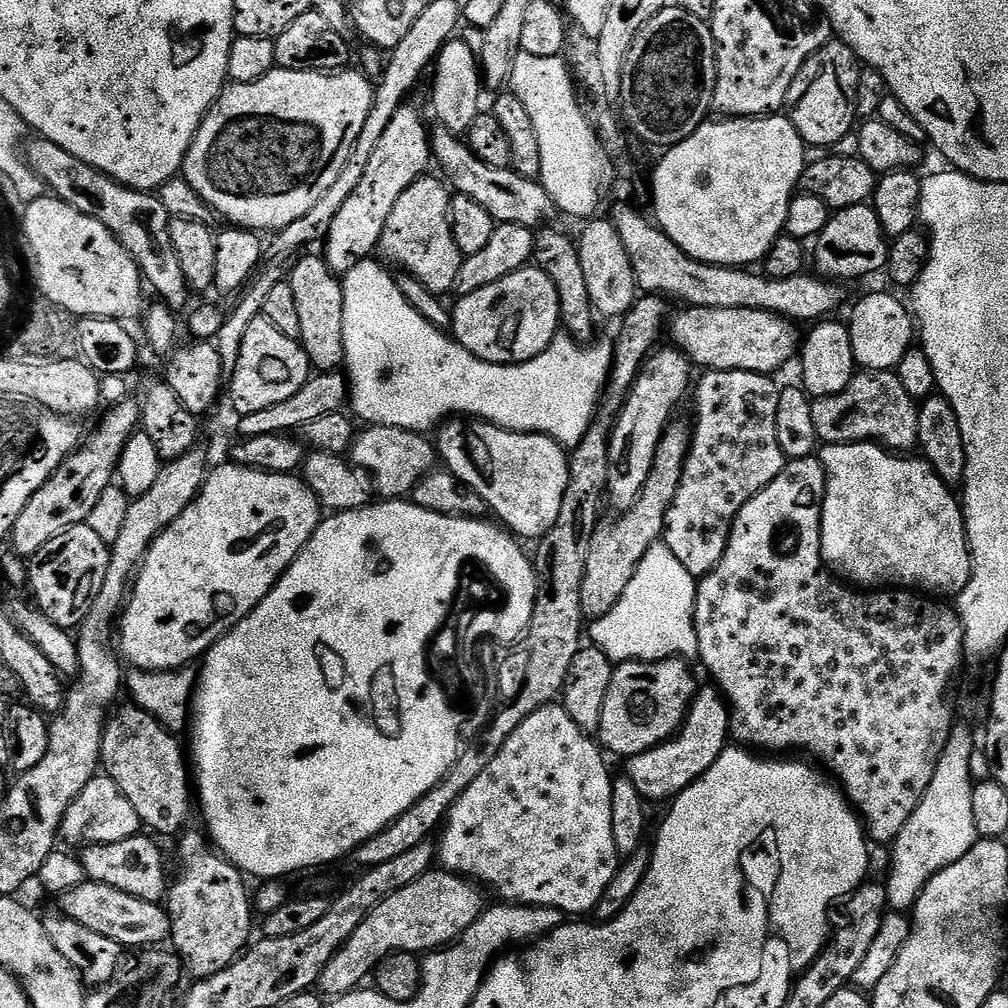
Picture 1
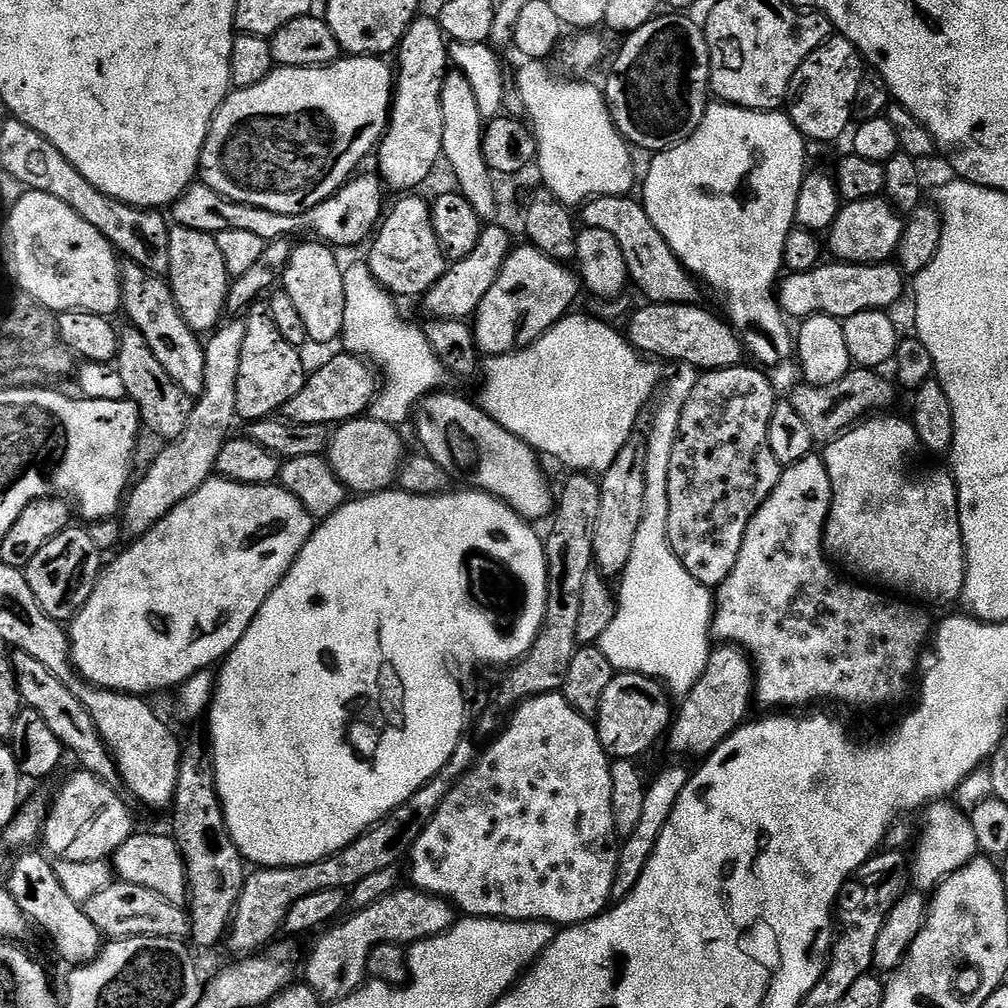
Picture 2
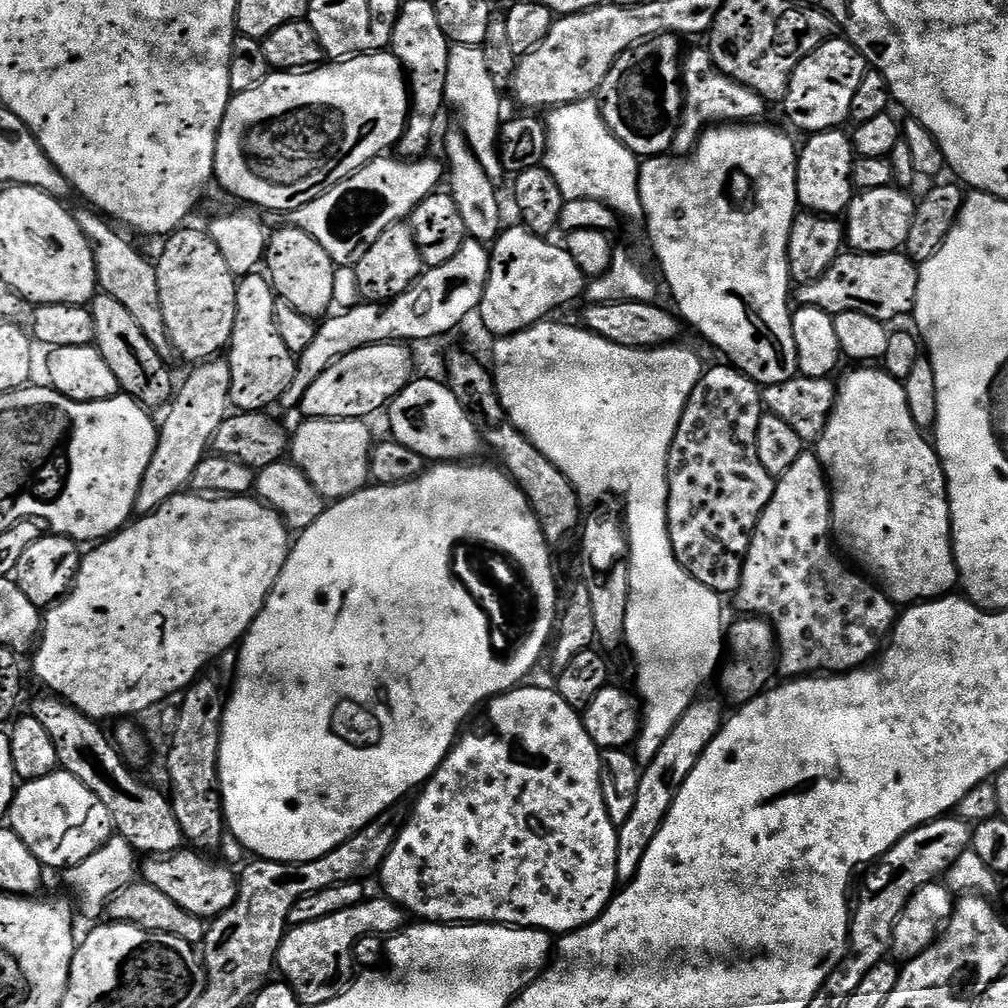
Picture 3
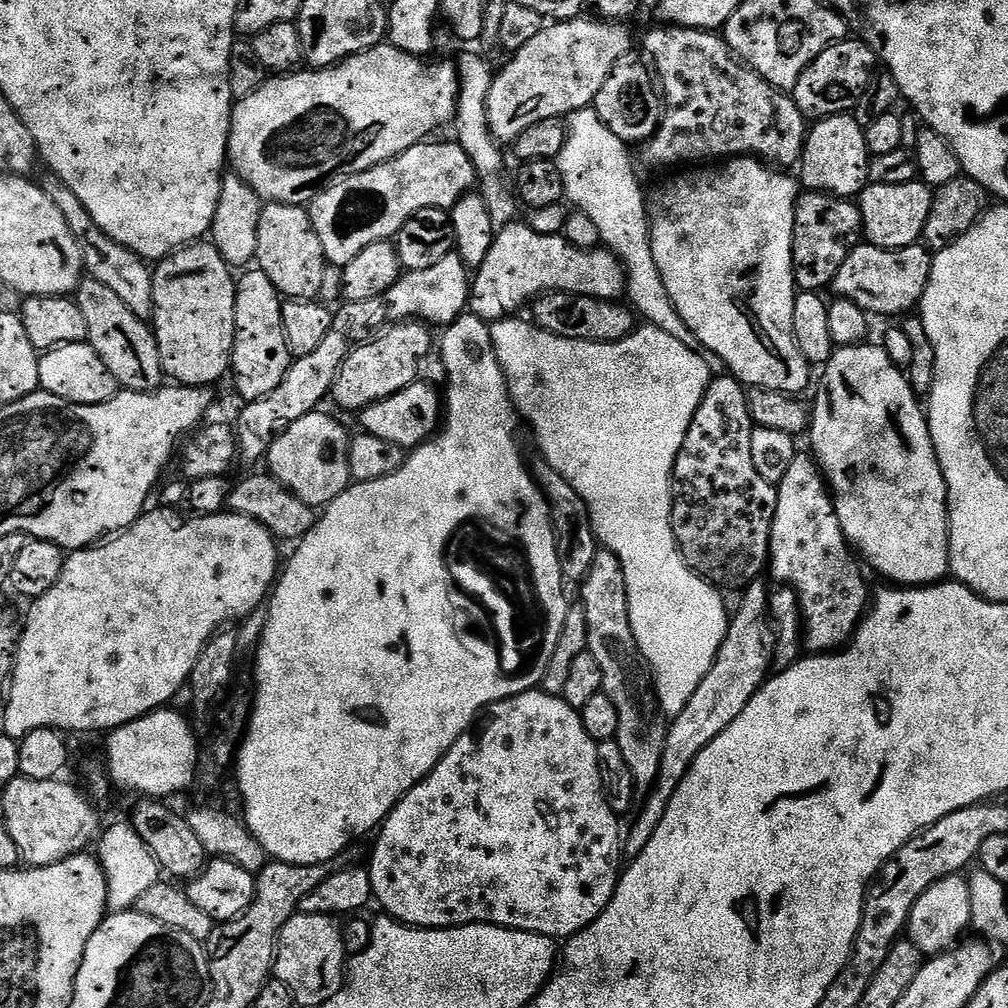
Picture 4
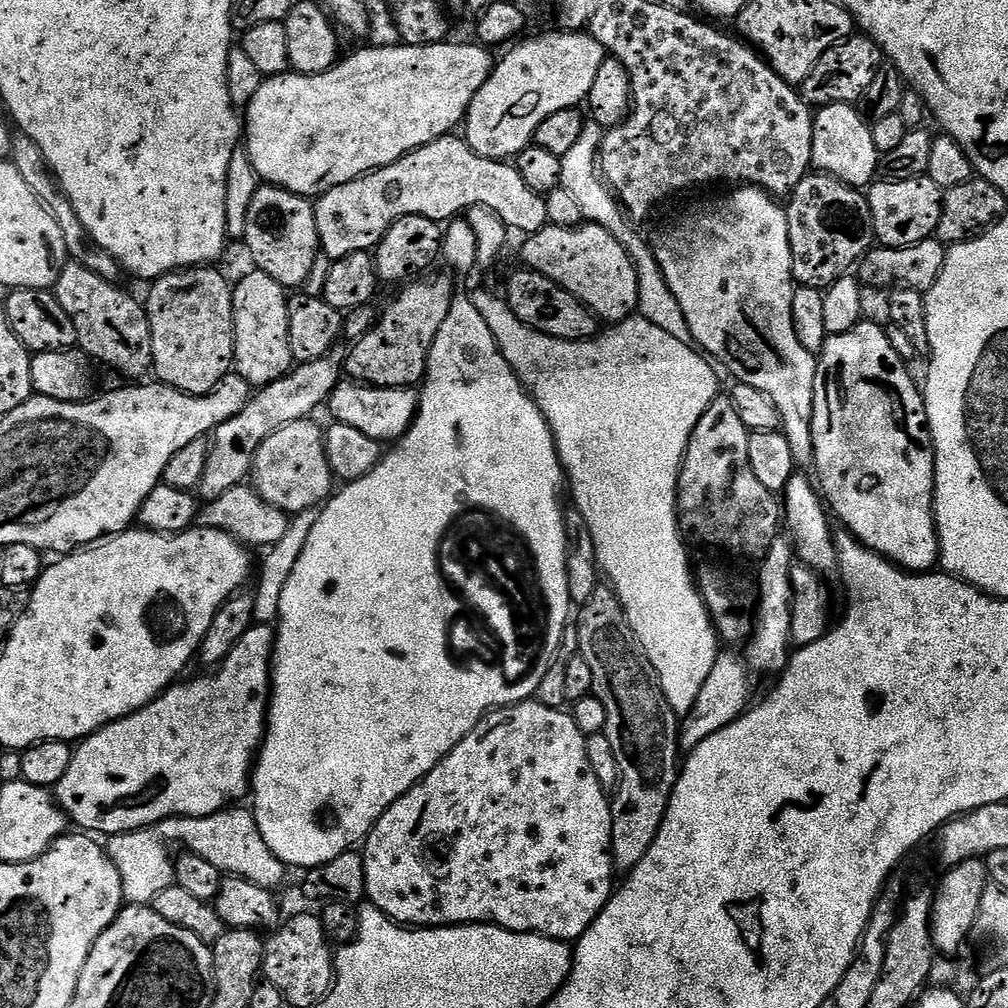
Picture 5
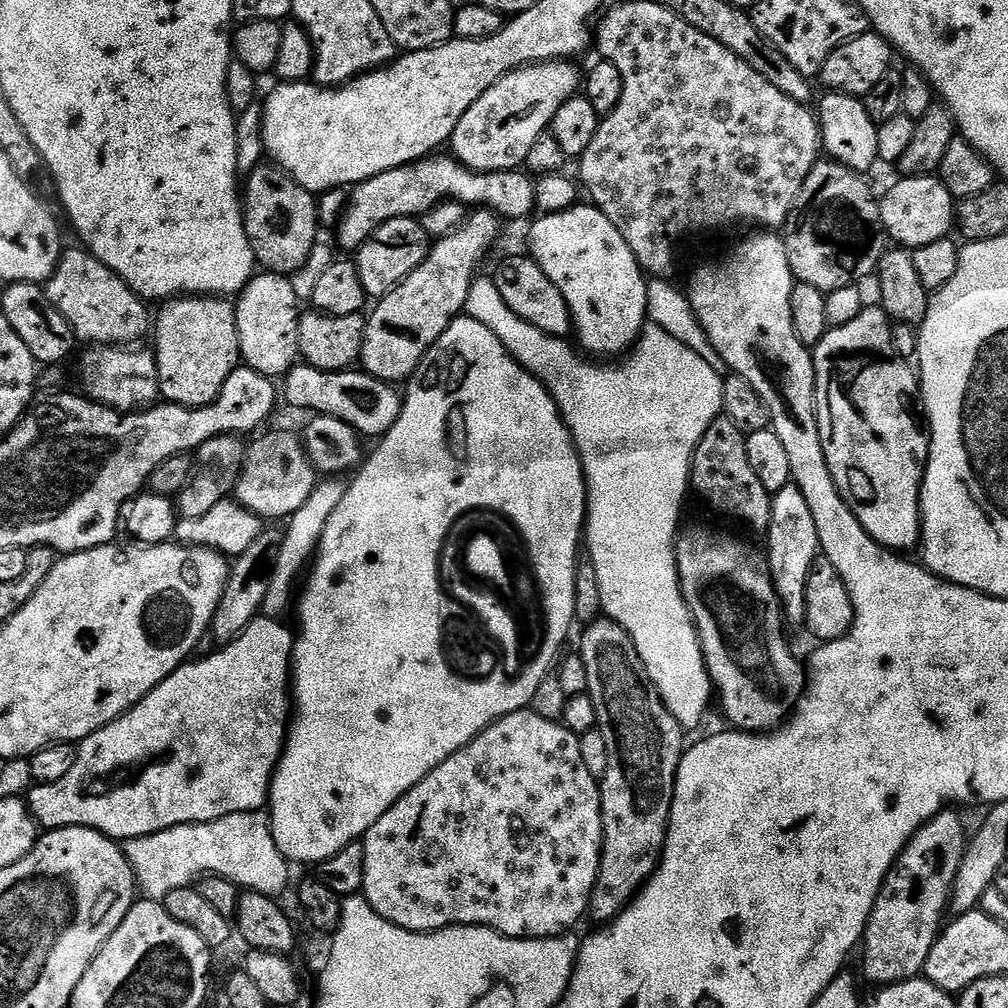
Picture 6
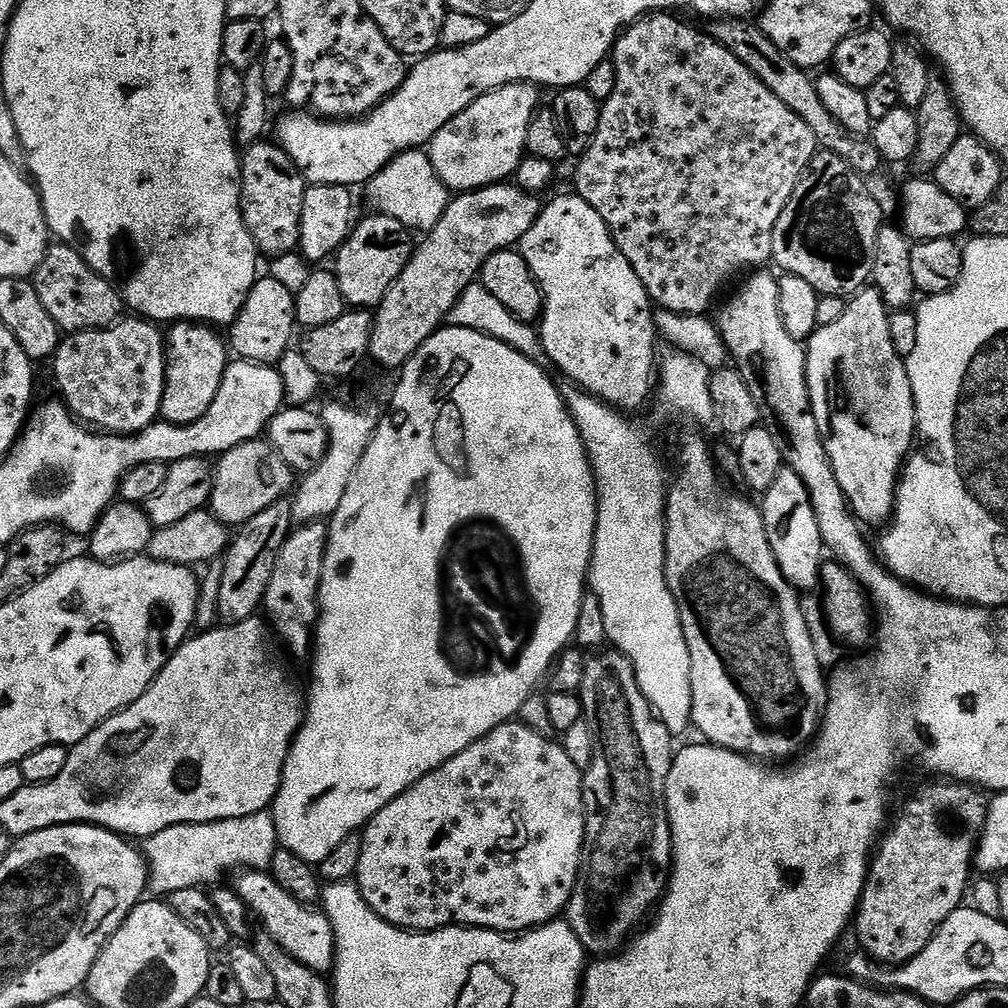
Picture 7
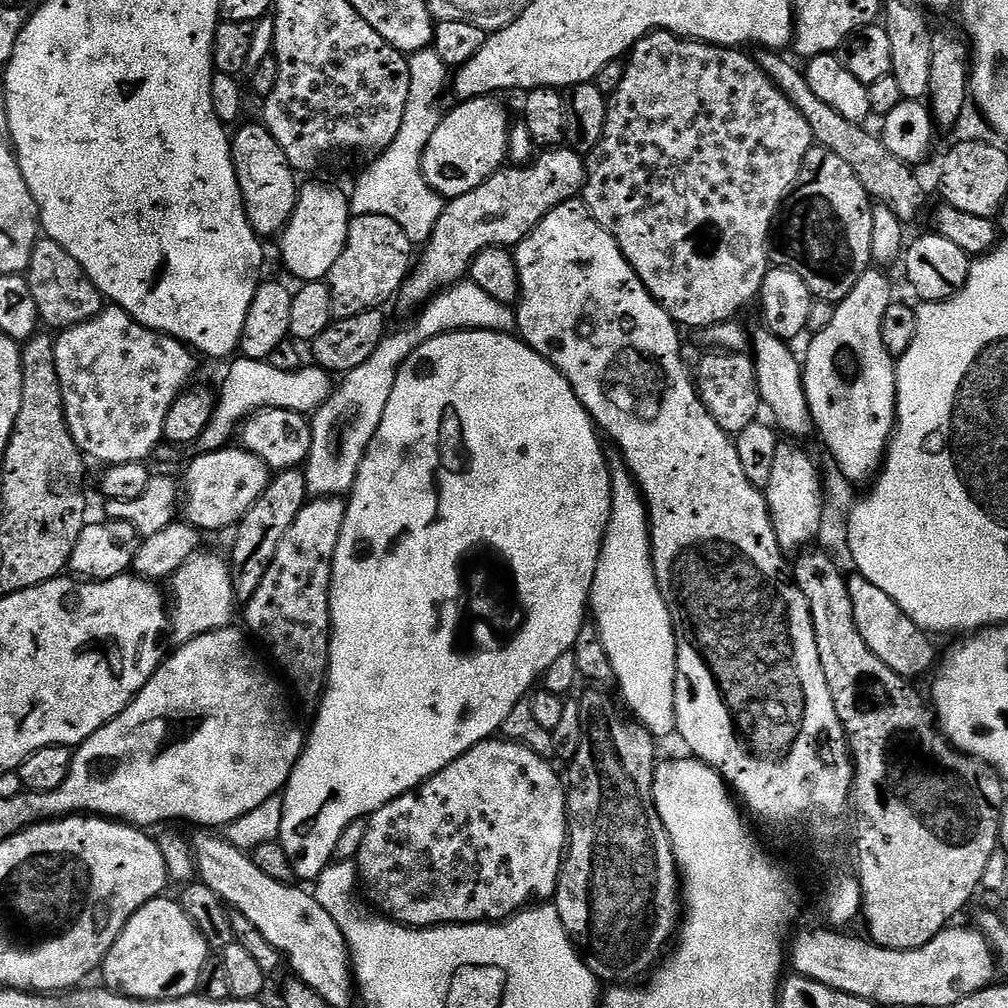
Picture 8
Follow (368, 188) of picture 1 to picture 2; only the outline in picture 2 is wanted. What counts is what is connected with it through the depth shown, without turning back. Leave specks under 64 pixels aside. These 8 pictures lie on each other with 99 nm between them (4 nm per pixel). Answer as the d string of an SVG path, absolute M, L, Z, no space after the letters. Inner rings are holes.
M425 14L417 15L416 19L412 21L412 24L405 30L405 34L400 39L400 46L398 49L398 57L400 56L400 72L398 68L398 75L394 80L394 95L392 98L392 111L388 118L388 128L384 132L384 138L378 145L378 157L380 156L380 169L378 169L378 175L387 191L389 193L396 192L395 194L408 194L416 188L419 184L424 184L428 180L428 175L436 168L436 163L441 163L444 151L442 150L442 86L444 85L444 79L447 78L450 71L449 61L449 41L446 39L446 35L443 29L440 27L439 19L433 18L432 20Z

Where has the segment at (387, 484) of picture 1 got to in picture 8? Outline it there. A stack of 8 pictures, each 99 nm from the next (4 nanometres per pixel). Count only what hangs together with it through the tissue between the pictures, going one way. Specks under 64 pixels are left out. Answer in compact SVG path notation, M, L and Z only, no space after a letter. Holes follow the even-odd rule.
M225 446L219 448L216 452L200 452L188 464L188 473L182 476L182 516L187 523L191 524L193 528L200 529L201 533L208 534L208 532L220 532L223 528L231 529L233 526L239 524L240 519L250 510L250 506L254 506L254 502L258 502L258 498L266 490L268 481L270 479L270 469L267 464L262 462L262 458L258 458L254 454L244 451L243 447Z

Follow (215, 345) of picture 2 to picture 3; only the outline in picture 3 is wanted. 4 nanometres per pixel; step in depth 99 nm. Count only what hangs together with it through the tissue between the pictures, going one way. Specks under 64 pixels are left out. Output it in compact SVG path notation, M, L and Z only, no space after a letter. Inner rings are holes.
M227 359L205 360L204 363L195 365L191 371L192 373L185 378L184 385L181 388L179 385L178 391L167 409L167 412L169 412L164 424L162 420L159 425L160 437L156 443L154 458L150 462L150 466L146 466L146 475L142 478L142 486L138 490L138 498L136 499L136 512L140 516L149 516L151 512L158 510L158 506L162 506L162 502L181 495L191 485L198 462L202 462L202 458L209 455L214 434L218 434L218 426L222 426L224 419L230 415L232 379L230 378L230 366Z

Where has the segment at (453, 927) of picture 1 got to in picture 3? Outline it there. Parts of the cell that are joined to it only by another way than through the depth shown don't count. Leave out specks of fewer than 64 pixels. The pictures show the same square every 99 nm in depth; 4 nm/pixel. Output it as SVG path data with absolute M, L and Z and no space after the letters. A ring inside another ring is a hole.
M383 894L366 898L358 906L350 906L346 910L338 910L338 914L330 914L330 918L318 918L318 922L306 922L306 926L292 926L285 931L284 940L280 943L280 949L276 955L276 968L279 975L300 996L301 1005L319 1006L322 1002L330 1002L338 998L349 984L352 983L353 973L348 973L354 968L354 953L357 942L363 936L389 937L400 931L406 924L406 912L404 908L389 900Z

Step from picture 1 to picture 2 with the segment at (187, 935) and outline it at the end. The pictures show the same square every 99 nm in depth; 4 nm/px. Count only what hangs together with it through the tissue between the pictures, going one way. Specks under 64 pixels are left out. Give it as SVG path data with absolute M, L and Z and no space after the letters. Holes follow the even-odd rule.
M200 744L183 745L178 766L178 784L174 790L170 815L172 815L170 835L176 841L188 875L186 911L190 921L190 940L193 945L196 943L200 948L212 948L219 940L221 943L225 939L232 923L232 914L236 911L236 903L246 879L246 861L240 855L238 846L226 826L224 807L216 789L216 772L212 768L211 759L206 758L205 745L204 748Z

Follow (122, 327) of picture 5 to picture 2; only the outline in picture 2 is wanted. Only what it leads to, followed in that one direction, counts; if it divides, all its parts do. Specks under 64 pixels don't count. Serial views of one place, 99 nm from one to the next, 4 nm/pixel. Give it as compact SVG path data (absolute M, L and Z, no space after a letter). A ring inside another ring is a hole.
M124 326L118 332L120 345L116 350L114 367L121 375L127 399L133 400L140 411L140 422L145 429L148 428L156 436L161 436L161 441L171 442L177 440L186 430L186 422L190 422L190 414L194 403L193 397L188 396L177 386L162 370L162 362L154 358L150 346L146 346L146 338L134 327Z

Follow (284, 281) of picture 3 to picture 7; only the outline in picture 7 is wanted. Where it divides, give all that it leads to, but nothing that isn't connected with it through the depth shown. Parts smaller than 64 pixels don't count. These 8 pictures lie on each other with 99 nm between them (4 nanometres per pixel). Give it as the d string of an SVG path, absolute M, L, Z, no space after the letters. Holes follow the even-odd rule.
M268 143L250 144L243 149L240 208L244 211L244 225L256 244L257 253L261 257L288 256L300 247L302 202L306 181L279 143Z

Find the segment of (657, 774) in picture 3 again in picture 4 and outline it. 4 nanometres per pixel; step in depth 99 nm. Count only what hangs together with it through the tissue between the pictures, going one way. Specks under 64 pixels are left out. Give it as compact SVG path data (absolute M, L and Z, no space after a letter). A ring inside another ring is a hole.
M763 579L753 580L747 588L743 589L740 605L736 612L731 613L728 621L728 629L724 635L722 646L716 655L716 661L710 666L706 678L702 678L702 686L694 690L694 698L686 702L686 710L682 714L671 717L666 734L666 746L662 750L662 766L658 770L658 778L652 787L647 789L644 805L635 813L636 821L632 829L627 829L626 839L622 844L622 852L625 857L635 858L646 850L650 838L654 838L654 830L662 826L662 818L668 809L668 803L674 798L678 786L686 778L690 766L746 710L750 698L769 679L768 664L773 663L776 637L774 624L770 619L770 588L764 585Z

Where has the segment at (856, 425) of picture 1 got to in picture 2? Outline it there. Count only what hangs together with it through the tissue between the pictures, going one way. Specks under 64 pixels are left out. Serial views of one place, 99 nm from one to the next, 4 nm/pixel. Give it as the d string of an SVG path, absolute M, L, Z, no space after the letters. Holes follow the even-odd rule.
M856 366L838 382L828 386L797 383L798 386L790 397L790 403L798 412L798 418L802 418L802 422L806 422L806 427L810 430L813 441L835 440L841 432L848 431L861 418L867 417L877 410L891 409L888 407L891 406L897 389L889 377L888 381L886 377L879 376L880 374L879 371Z

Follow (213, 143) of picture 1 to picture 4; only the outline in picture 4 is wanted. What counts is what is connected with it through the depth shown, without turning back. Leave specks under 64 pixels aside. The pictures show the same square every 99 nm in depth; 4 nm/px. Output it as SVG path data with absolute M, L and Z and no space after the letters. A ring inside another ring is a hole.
M385 42L383 44L377 44L376 47L371 48L370 50L366 50L365 52L359 52L357 56L350 56L347 60L340 61L339 64L333 64L330 68L322 68L319 70L307 70L308 72L304 72L305 70L297 70L291 74L280 74L275 78L269 78L264 81L264 84L258 90L254 90L254 94L250 94L249 96L241 96L239 99L235 101L233 110L232 110L232 125L230 126L230 138L228 139L228 159L227 163L230 165L231 171L235 173L235 175L241 176L245 182L259 194L261 201L271 202L274 204L299 204L301 206L307 205L320 191L324 188L328 187L329 184L335 184L338 180L343 180L346 176L353 176L354 174L358 174L359 172L365 172L366 170L370 170L374 166L378 166L382 162L386 162L387 160L392 160L398 154L402 154L406 150L410 150L410 146L414 146L415 144L419 144L421 142L427 141L429 139L428 136L431 134L435 128L440 128L443 124L446 126L451 125L453 123L453 119L456 115L456 103L459 100L459 86L460 86L460 76L457 72L457 65L455 63L451 64L428 64L432 62L425 62L421 57L412 56L408 52L403 52L402 50L398 50L397 48L393 48L391 44Z

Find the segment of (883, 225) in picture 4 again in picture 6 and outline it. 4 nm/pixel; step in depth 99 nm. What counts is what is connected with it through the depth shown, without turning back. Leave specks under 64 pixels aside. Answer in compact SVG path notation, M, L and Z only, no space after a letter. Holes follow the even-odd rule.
M935 175L905 176L897 179L897 184L883 197L879 197L880 220L884 223L887 239L893 245L905 250L915 250L922 246L930 246L930 242L938 242L949 235L954 228L954 201L952 195L942 186L942 182Z

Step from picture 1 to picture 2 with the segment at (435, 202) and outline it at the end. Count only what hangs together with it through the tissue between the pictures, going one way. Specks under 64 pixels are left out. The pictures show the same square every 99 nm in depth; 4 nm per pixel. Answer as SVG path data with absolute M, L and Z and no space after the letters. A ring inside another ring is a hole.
M404 194L396 205L387 209L374 239L372 249L368 252L366 263L370 274L384 291L393 297L423 297L432 288L438 278L442 278L446 267L446 257L440 248L438 238L432 225L432 209L429 201L420 194ZM392 208L392 209L391 209ZM376 240L376 241L375 241Z

